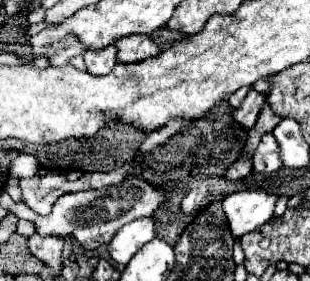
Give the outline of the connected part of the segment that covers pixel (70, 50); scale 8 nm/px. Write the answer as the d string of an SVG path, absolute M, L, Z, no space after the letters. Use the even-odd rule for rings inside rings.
M65 37L65 41L61 41L61 45L57 45L57 49L49 55L49 65L53 67L67 65L73 57L83 55L85 51L87 51L85 45L77 45L77 37Z

